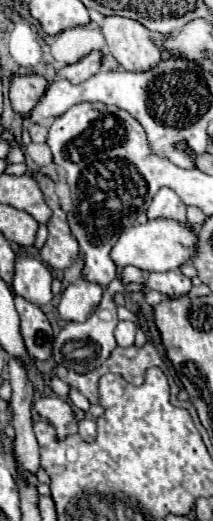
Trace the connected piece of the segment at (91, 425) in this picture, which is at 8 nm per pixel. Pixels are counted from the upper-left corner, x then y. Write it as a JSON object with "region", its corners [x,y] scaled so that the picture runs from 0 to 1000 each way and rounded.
{"region":[[[394,802],[394,806],[376,806],[366,833],[376,833],[404,848],[441,848],[441,845],[451,845],[451,810],[441,810],[432,802]]]}

